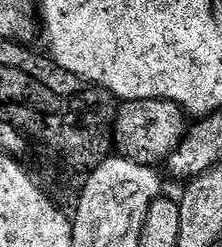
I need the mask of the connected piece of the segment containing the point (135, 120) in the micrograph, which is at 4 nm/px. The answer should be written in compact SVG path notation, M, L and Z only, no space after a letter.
M171 100L122 101L111 127L111 146L120 157L144 166L156 167L179 148L191 125L187 111Z

